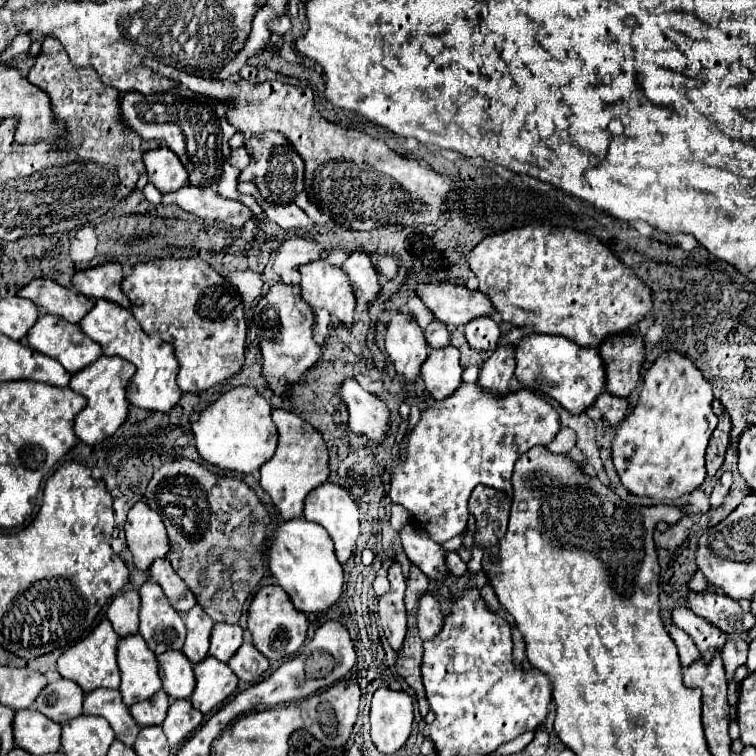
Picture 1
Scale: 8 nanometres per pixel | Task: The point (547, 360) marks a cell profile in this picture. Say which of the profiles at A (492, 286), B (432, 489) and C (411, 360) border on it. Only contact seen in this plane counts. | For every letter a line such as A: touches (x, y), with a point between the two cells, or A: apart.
A: touches (580, 346)
B: touches (532, 389)
C: apart

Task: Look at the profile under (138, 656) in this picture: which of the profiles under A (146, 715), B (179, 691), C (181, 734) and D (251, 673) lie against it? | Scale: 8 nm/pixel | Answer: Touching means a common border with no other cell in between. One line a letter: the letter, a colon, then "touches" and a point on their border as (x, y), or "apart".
A: touches (146, 699)
B: touches (159, 672)
C: apart
D: apart

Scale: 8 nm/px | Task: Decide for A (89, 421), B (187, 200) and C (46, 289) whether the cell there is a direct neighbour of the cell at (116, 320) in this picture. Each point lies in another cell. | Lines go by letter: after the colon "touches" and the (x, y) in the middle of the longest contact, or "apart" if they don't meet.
A: touches (130, 377)
B: apart
C: touches (87, 312)

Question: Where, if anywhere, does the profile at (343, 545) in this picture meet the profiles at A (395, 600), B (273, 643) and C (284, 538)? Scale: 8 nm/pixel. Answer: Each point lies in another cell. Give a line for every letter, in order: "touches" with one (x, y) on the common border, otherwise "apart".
A: apart
B: apart
C: touches (328, 534)

